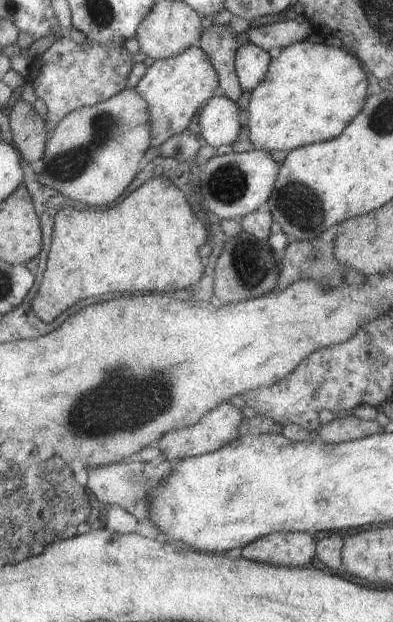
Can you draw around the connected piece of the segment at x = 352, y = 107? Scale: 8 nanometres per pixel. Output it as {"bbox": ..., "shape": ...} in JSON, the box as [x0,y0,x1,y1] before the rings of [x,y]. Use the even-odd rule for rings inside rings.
{"bbox":[248,42,369,150],"shape":[[[324,42],[292,43],[270,59],[263,81],[249,92],[248,136],[256,149],[289,150],[338,136],[366,102],[369,75],[352,54]]]}

